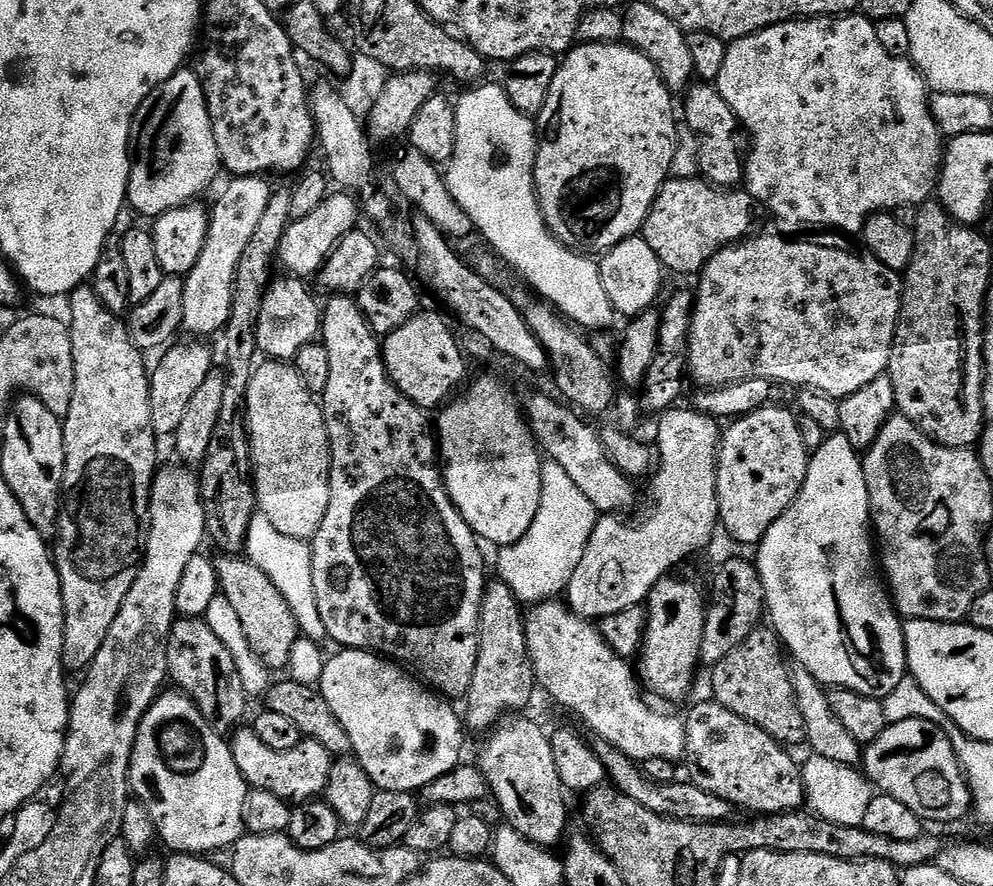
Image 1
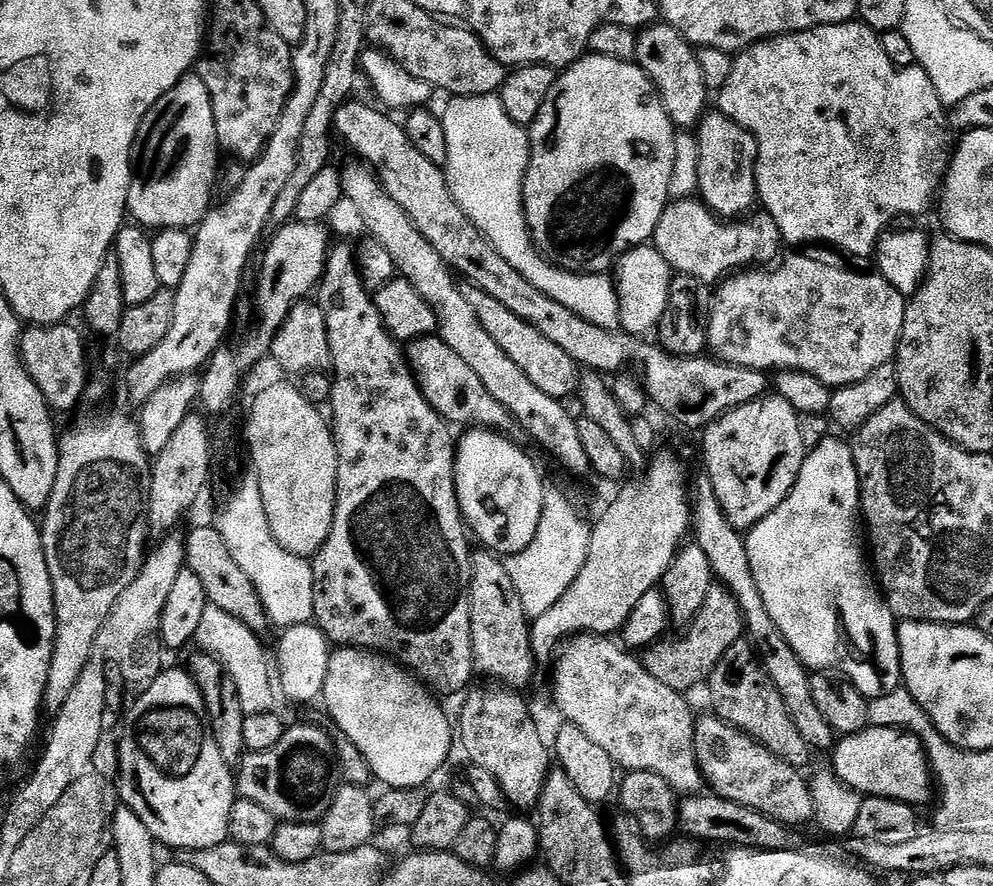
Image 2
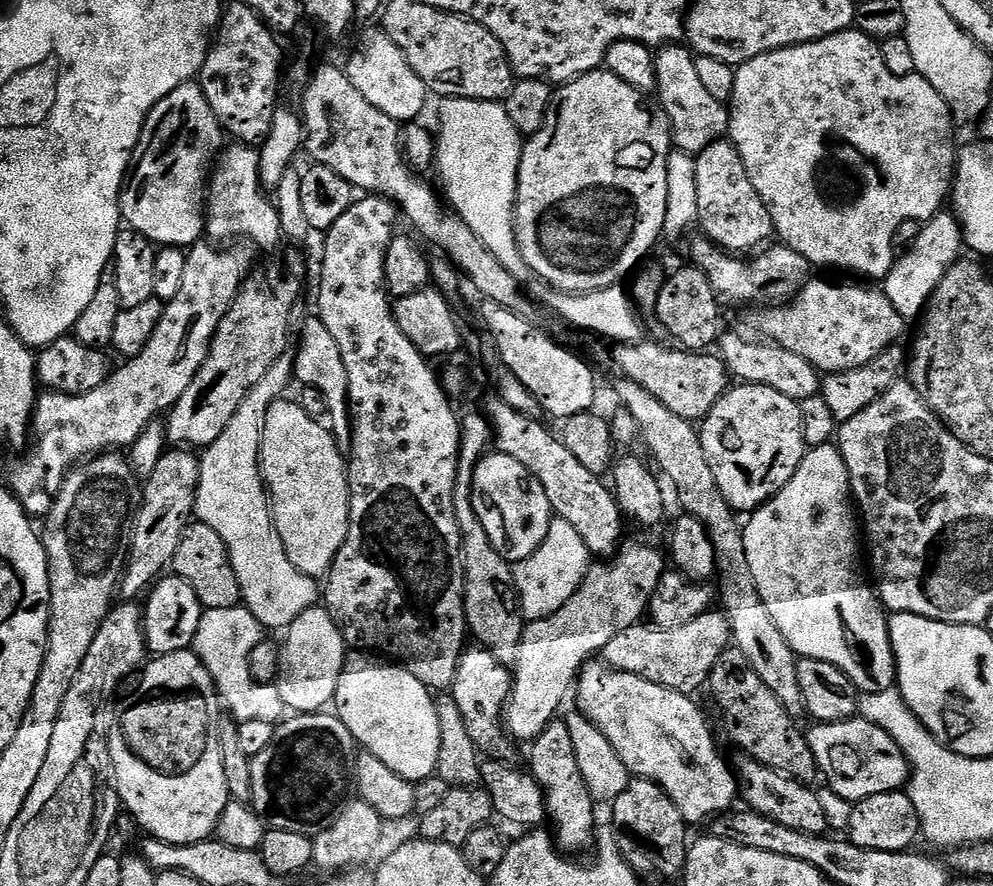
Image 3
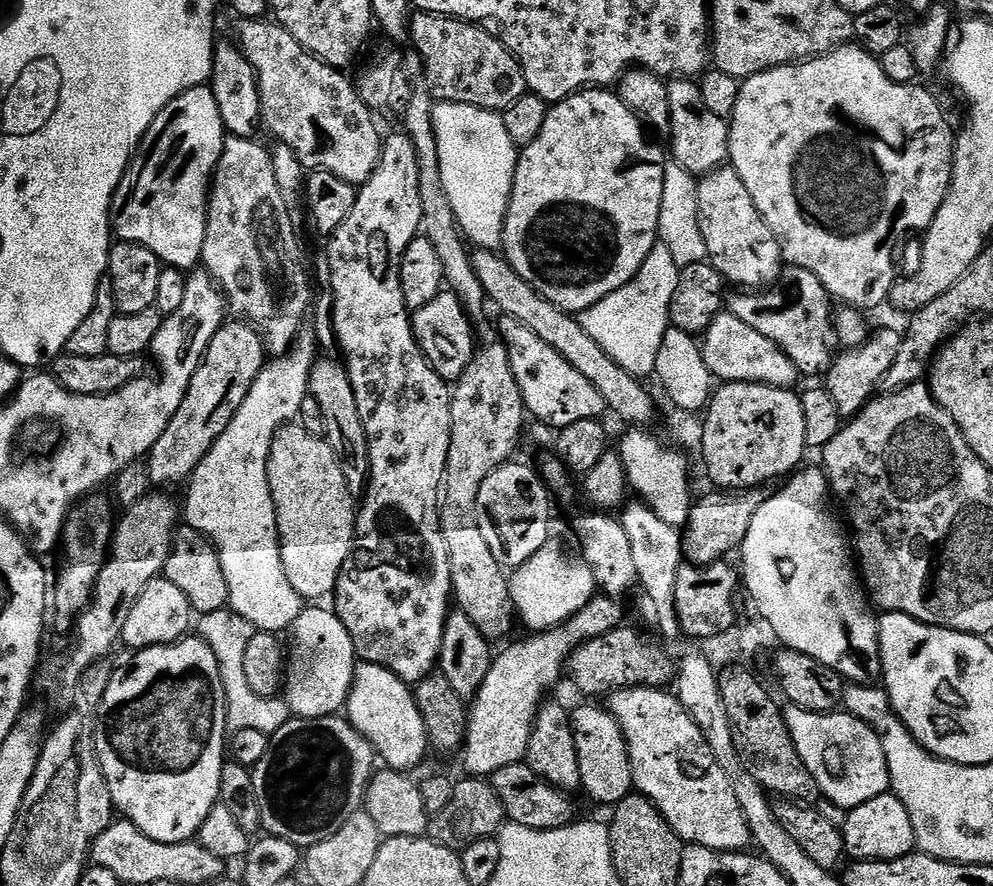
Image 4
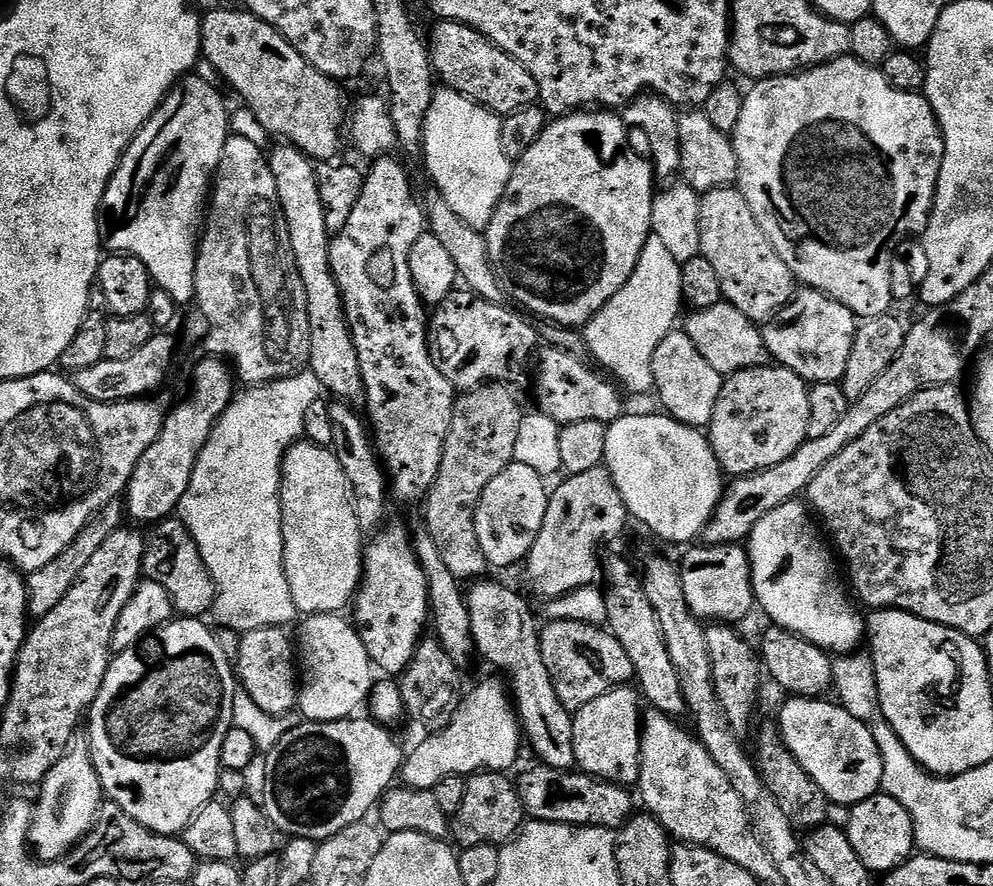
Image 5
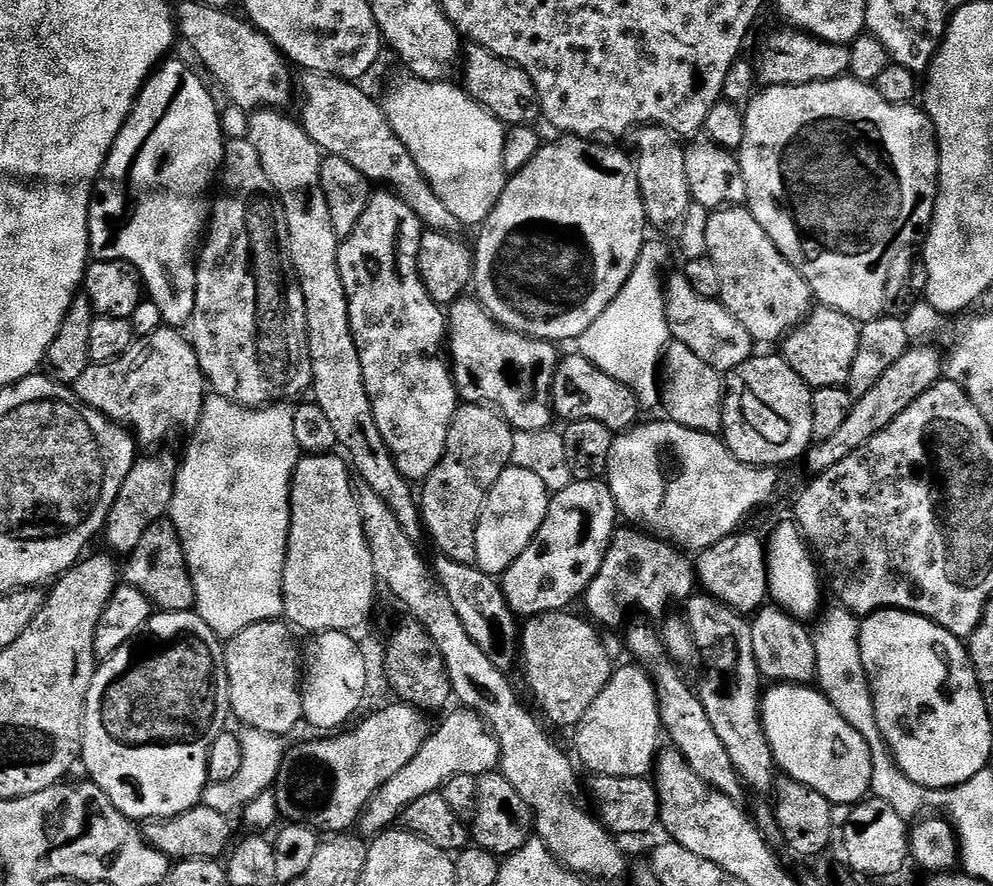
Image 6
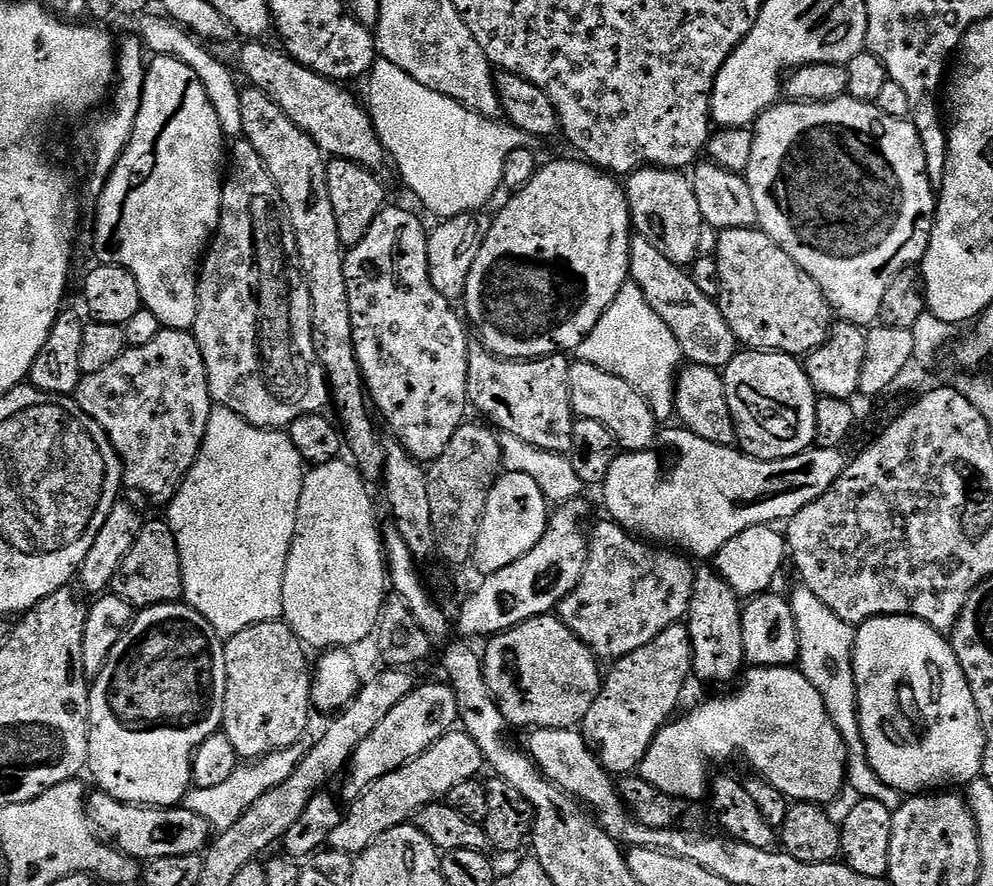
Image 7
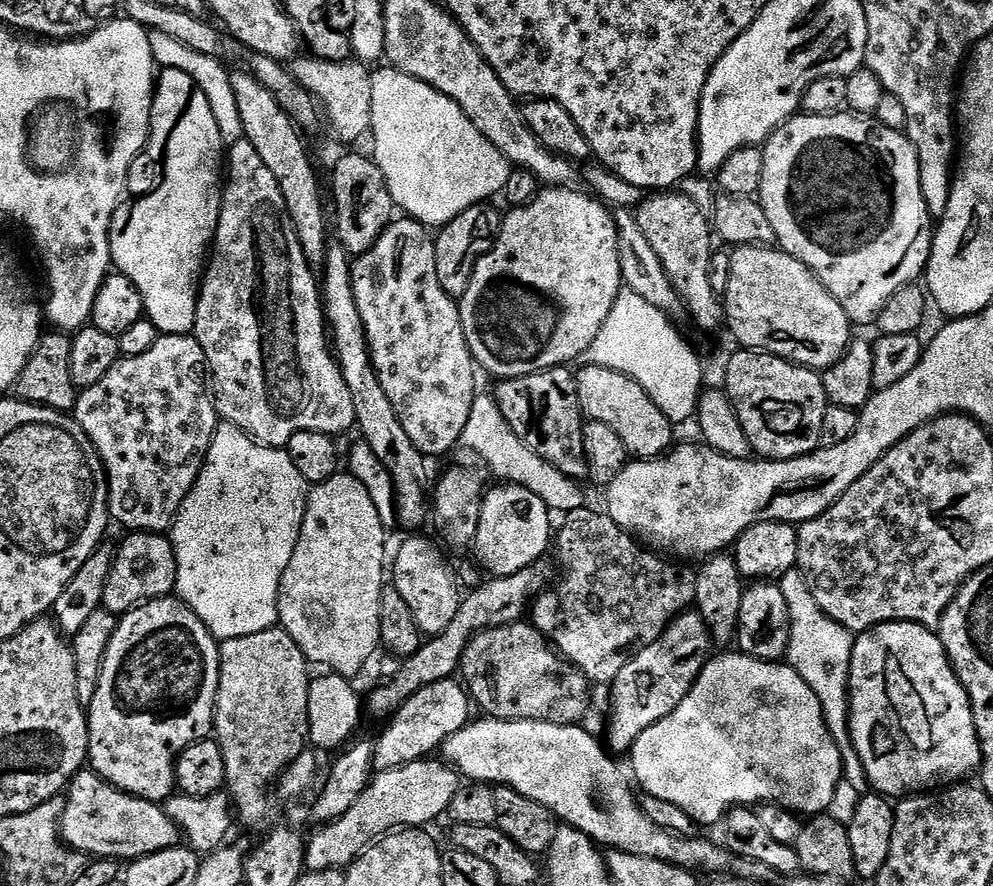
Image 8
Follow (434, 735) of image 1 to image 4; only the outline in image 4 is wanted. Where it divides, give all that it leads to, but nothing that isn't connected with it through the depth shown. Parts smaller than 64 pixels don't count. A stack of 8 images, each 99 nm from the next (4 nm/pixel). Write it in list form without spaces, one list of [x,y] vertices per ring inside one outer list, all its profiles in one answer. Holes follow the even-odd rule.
[[[361,663],[357,667],[348,695],[346,719],[370,741],[377,757],[398,772],[411,773],[411,768],[418,767],[424,755],[430,752],[426,726],[413,689],[380,664]]]

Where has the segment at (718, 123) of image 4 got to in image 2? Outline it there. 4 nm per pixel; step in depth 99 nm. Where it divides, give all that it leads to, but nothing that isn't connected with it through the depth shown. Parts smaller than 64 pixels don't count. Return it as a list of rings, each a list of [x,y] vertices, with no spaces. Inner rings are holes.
[[[663,22],[648,25],[636,38],[635,63],[652,79],[660,101],[666,106],[673,124],[680,130],[695,129],[709,107],[710,93],[706,78],[702,78],[702,65],[698,63],[696,53],[697,49],[689,40],[682,38],[674,26]]]

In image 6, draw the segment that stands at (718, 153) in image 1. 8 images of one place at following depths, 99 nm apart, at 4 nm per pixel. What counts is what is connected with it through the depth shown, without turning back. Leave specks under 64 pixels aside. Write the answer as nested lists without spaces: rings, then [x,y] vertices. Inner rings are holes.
[[[747,207],[715,209],[706,222],[706,246],[708,255],[722,274],[724,285],[720,300],[724,307],[730,310],[730,314],[734,314],[734,318],[738,318],[738,322],[746,326],[753,341],[783,341],[792,329],[800,327],[808,319],[814,308],[812,287],[804,281],[804,275],[780,253],[778,246],[774,246],[770,234],[762,230],[758,218],[754,218],[754,214],[748,211]]]

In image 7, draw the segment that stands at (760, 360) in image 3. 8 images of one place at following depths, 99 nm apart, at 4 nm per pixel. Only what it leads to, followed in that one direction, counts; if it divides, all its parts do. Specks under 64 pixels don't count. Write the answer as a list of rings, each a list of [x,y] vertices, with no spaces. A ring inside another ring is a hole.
[[[637,235],[632,241],[631,283],[637,284],[646,294],[646,302],[670,326],[678,342],[683,359],[688,364],[701,364],[707,368],[722,370],[733,360],[738,351],[736,335],[730,330],[719,303],[713,297],[702,294],[694,286],[691,275],[681,265],[670,262],[647,240]]]

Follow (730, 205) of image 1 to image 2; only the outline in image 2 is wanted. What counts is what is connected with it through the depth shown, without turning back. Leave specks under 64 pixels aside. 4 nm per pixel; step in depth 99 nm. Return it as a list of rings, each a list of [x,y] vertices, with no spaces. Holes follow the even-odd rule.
[[[699,198],[673,199],[669,203],[656,227],[654,247],[661,252],[663,258],[666,258],[673,273],[681,276],[693,276],[709,286],[719,285],[725,278],[741,270],[748,270],[753,266],[771,265],[773,262],[779,261],[782,256],[780,231],[774,218],[768,212],[760,210],[739,222],[729,222],[711,212],[704,201]]]

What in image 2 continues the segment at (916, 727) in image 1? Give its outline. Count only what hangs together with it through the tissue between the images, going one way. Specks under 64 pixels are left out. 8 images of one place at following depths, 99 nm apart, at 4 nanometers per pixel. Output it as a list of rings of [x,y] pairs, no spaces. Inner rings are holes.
[[[881,728],[845,736],[831,749],[831,771],[855,792],[885,796],[903,804],[921,806],[934,796],[934,777],[919,736],[898,728]]]

